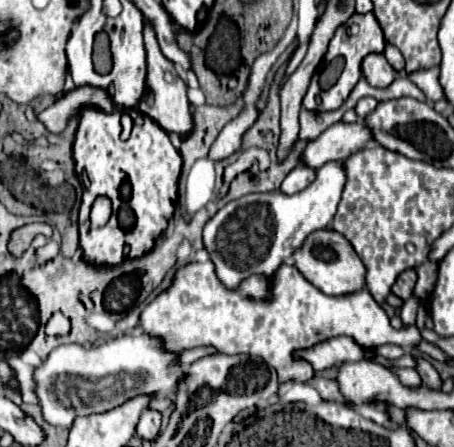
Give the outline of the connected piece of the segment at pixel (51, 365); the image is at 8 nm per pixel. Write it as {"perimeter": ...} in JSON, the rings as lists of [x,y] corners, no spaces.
{"perimeter":[[[146,332],[126,334],[126,336],[120,336],[120,338],[108,340],[108,342],[98,344],[98,346],[90,346],[90,348],[58,346],[36,368],[36,384],[38,384],[36,392],[40,398],[40,406],[42,406],[42,416],[52,426],[70,428],[70,424],[76,416],[112,410],[112,408],[116,408],[116,406],[120,406],[120,404],[124,404],[130,398],[136,398],[140,394],[152,394],[152,396],[172,394],[178,390],[178,384],[186,378],[182,364],[178,362],[178,356],[180,356],[178,352],[164,348],[162,338],[150,336]]]}

